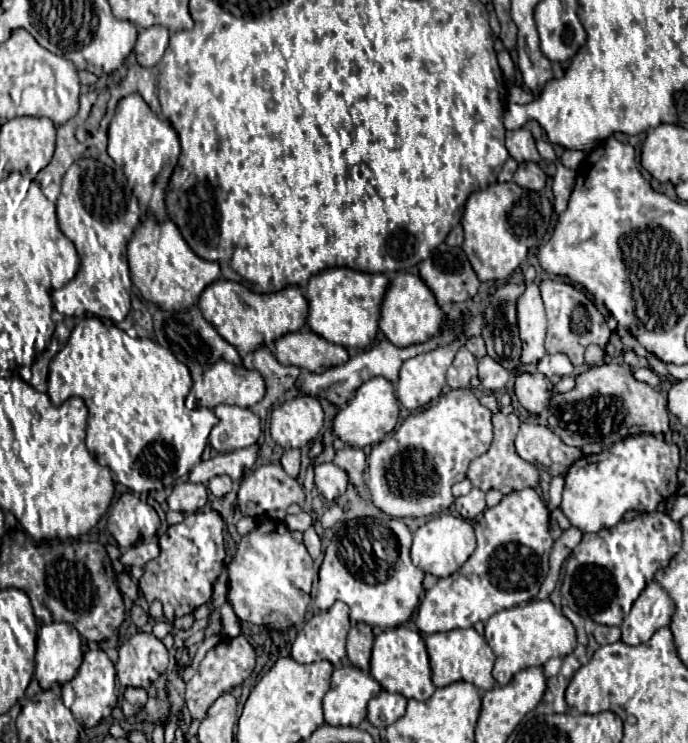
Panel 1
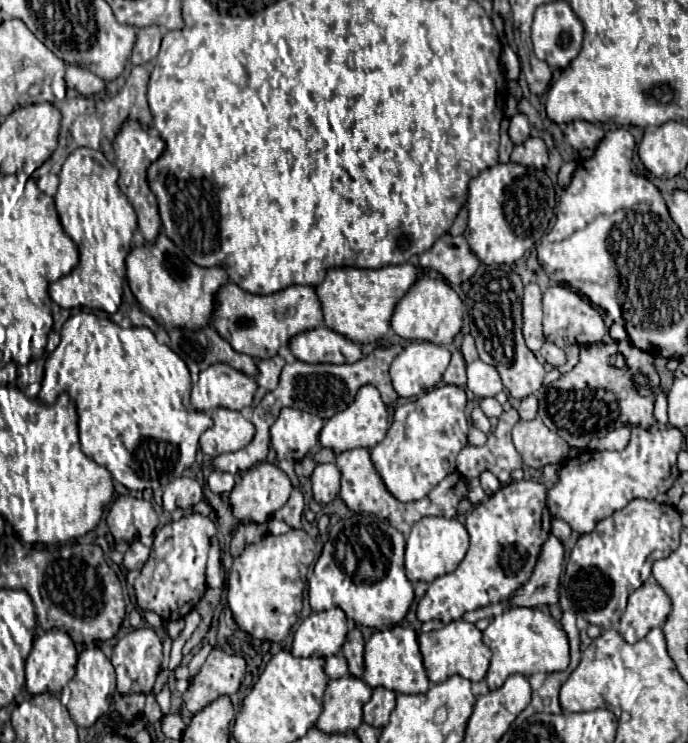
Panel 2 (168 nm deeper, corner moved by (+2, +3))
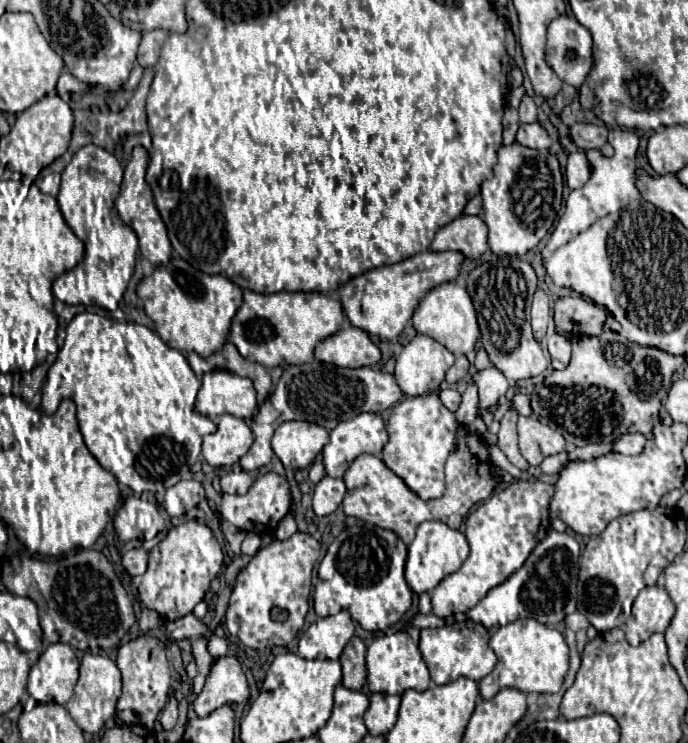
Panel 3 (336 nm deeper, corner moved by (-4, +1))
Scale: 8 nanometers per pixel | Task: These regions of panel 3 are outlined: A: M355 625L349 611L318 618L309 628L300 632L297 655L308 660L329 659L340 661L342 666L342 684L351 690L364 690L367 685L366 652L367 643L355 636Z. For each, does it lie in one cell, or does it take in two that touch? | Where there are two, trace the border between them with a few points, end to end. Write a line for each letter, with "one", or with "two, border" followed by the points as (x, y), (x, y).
A: two, border (354, 634), (343, 647), (339, 660)

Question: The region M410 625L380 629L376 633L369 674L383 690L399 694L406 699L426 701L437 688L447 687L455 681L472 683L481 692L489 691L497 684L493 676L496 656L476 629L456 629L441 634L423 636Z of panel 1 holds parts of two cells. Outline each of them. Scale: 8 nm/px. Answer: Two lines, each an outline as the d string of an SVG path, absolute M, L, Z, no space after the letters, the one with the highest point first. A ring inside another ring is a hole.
M410 625L389 629L380 629L376 633L369 674L376 679L383 690L388 693L399 694L406 699L426 701L432 697L437 687L432 681L432 668L426 648L425 638L419 630Z
M473 627L441 634L430 634L424 638L432 668L432 681L437 688L447 687L455 681L464 681L472 683L483 693L494 688L497 684L493 676L496 656L486 643L485 638Z

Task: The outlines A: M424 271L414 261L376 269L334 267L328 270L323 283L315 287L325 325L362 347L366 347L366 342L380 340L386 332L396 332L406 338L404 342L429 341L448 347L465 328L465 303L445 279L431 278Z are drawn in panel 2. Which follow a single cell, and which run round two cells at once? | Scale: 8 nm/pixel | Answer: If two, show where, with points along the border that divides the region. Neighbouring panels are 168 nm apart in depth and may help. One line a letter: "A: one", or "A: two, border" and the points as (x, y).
A: two, border (424, 275), (395, 304), (390, 318), (391, 331)

